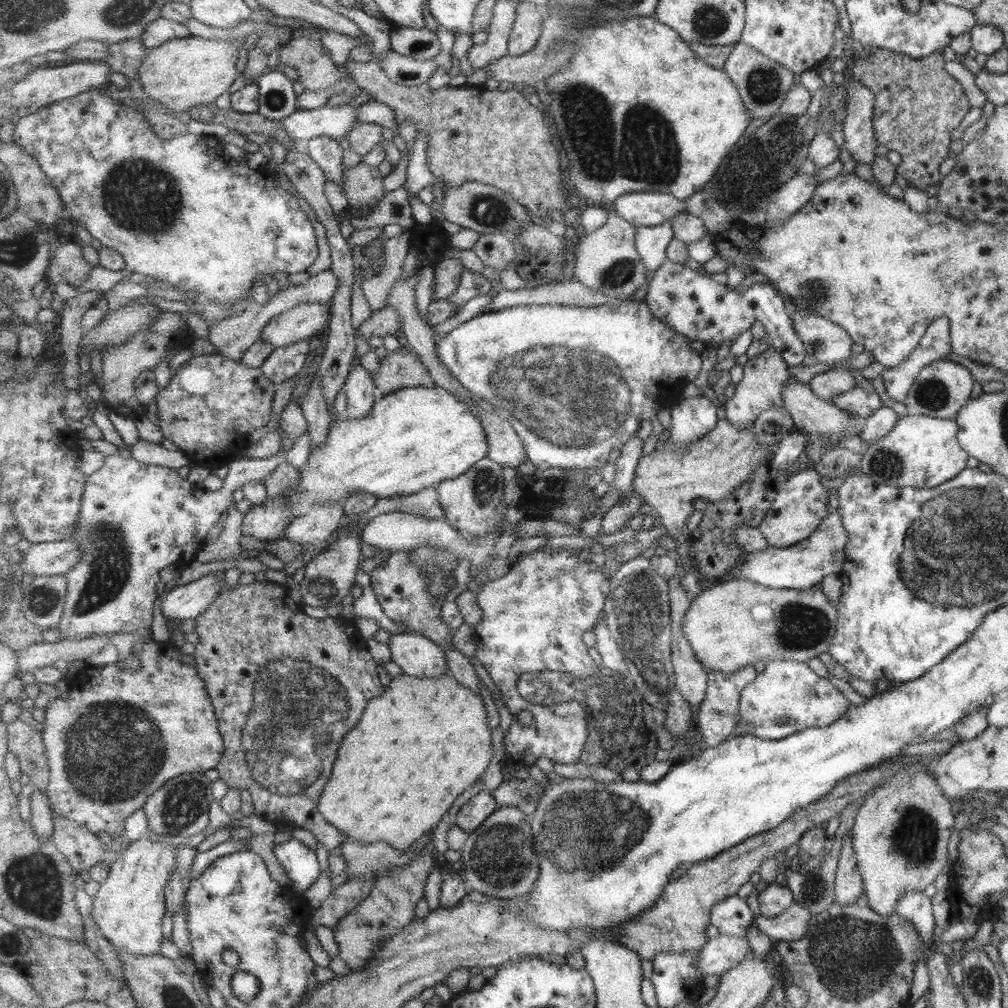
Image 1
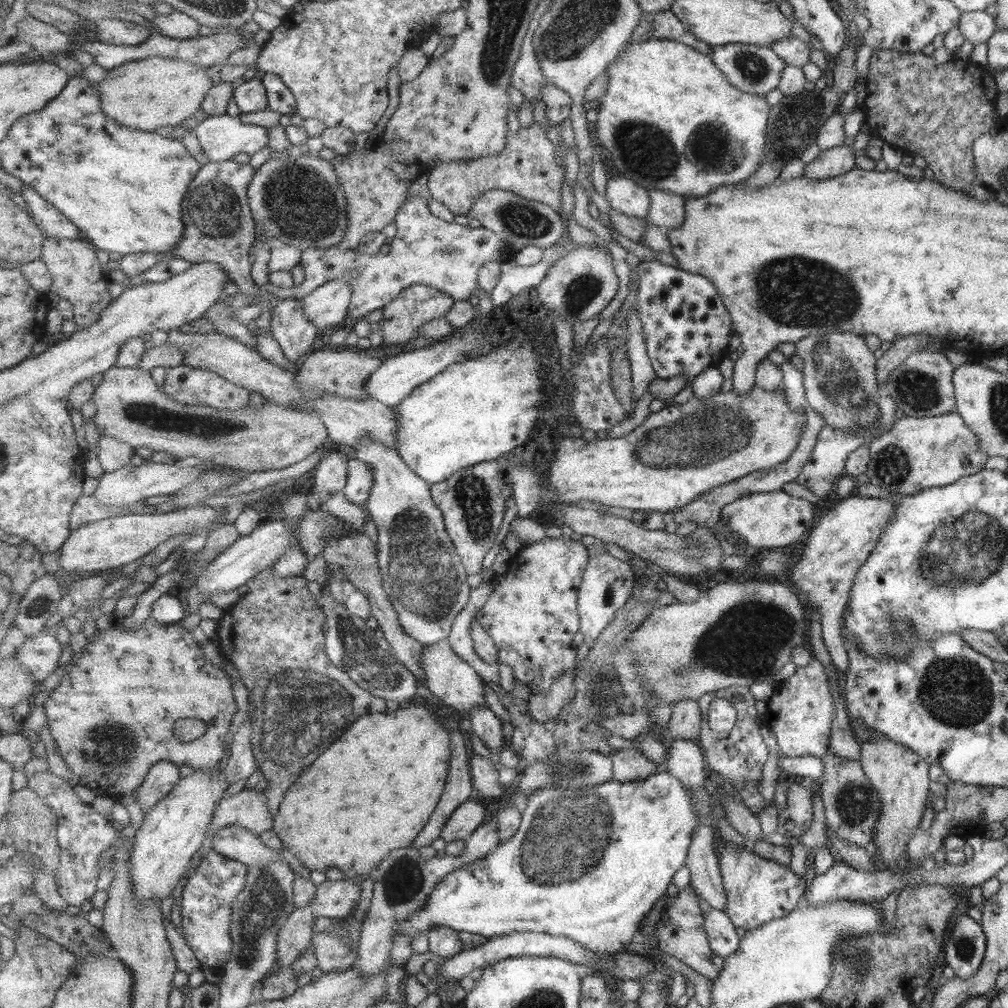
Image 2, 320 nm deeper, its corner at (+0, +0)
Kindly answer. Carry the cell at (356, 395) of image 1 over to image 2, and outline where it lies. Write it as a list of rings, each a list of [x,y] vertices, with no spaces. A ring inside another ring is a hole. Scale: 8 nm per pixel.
[[[362,438],[350,451],[353,458],[368,462],[374,472],[374,487],[366,506],[378,531],[378,561],[383,586],[390,596],[394,609],[405,632],[425,646],[437,644],[449,638],[456,616],[468,605],[472,587],[467,584],[468,571],[463,558],[456,551],[452,536],[444,521],[444,514],[433,500],[431,483],[421,478],[395,450],[376,438]]]

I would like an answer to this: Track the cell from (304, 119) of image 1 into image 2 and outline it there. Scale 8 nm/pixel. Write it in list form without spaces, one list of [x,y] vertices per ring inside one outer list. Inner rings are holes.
[[[236,115],[207,117],[193,128],[204,154],[209,160],[227,164],[235,154],[259,152],[269,144],[269,129],[243,124]]]

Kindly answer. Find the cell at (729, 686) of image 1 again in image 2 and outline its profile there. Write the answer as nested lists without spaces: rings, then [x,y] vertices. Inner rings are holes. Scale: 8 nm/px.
[[[729,686],[729,688],[709,692],[699,700],[702,712],[702,730],[700,733],[699,746],[707,759],[708,767],[722,776],[725,781],[735,784],[735,790],[741,797],[741,803],[751,813],[757,814],[765,809],[765,802],[758,795],[756,786],[761,780],[761,770],[767,760],[767,748],[759,736],[759,727],[756,723],[758,718],[755,709],[755,699],[751,697],[748,687]],[[716,698],[726,698],[736,710],[734,725],[729,731],[715,731],[708,722],[708,712],[712,702]]]

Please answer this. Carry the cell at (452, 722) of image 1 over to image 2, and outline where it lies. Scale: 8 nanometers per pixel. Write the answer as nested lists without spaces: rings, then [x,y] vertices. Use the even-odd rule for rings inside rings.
[[[410,701],[410,702],[408,702],[408,703],[404,703],[404,704],[401,704],[401,708],[399,708],[399,710],[395,710],[395,712],[389,712],[389,714],[369,714],[369,716],[365,716],[365,715],[363,715],[363,716],[360,716],[360,717],[359,717],[359,718],[358,718],[358,719],[357,719],[357,720],[356,720],[356,721],[355,721],[355,722],[354,722],[354,723],[353,723],[353,724],[352,724],[352,725],[351,725],[351,726],[350,726],[350,727],[349,727],[349,730],[347,730],[347,732],[345,732],[345,738],[339,738],[339,740],[337,740],[337,742],[335,742],[335,744],[333,744],[333,746],[331,746],[331,748],[329,748],[329,750],[325,750],[325,753],[323,753],[323,754],[321,754],[321,758],[319,758],[319,760],[317,760],[317,764],[315,764],[315,766],[311,766],[311,768],[308,768],[308,769],[307,769],[307,770],[305,770],[305,774],[301,774],[301,778],[299,778],[299,780],[297,780],[297,782],[296,782],[296,784],[295,784],[295,785],[293,785],[293,786],[291,786],[291,788],[290,788],[290,789],[289,789],[289,790],[288,790],[288,793],[287,793],[287,794],[285,794],[285,798],[284,798],[284,804],[283,804],[283,805],[281,805],[281,812],[280,812],[280,813],[279,813],[279,814],[275,814],[275,828],[273,828],[273,830],[275,830],[275,832],[277,832],[277,836],[278,836],[278,838],[279,838],[279,839],[280,839],[280,840],[281,840],[281,844],[283,844],[283,845],[284,845],[284,846],[285,846],[285,847],[286,847],[286,848],[288,848],[288,849],[289,849],[289,851],[288,851],[288,853],[291,853],[291,854],[293,854],[293,856],[295,856],[295,857],[298,857],[298,858],[299,858],[299,859],[300,859],[300,862],[302,862],[302,863],[303,863],[303,865],[304,865],[304,866],[305,866],[305,867],[306,867],[306,868],[307,868],[307,869],[309,869],[309,871],[310,871],[310,872],[311,872],[311,871],[317,871],[317,870],[319,870],[319,871],[321,871],[321,872],[322,872],[322,873],[325,873],[325,872],[327,872],[327,870],[329,870],[329,869],[330,869],[330,868],[333,868],[333,867],[336,867],[336,868],[337,868],[337,869],[339,869],[339,870],[341,870],[341,871],[342,871],[342,872],[343,872],[343,873],[344,873],[344,874],[346,874],[346,875],[347,875],[347,874],[350,874],[350,875],[351,875],[351,876],[355,876],[355,875],[361,875],[361,876],[368,876],[368,875],[370,875],[370,874],[371,874],[371,873],[372,873],[372,872],[373,872],[373,873],[375,873],[375,872],[376,872],[376,871],[378,871],[378,869],[379,869],[379,867],[380,867],[380,865],[381,865],[381,864],[382,864],[382,862],[383,862],[383,860],[384,860],[384,858],[385,858],[385,857],[387,857],[387,856],[388,856],[388,854],[389,854],[389,853],[391,853],[391,852],[392,852],[392,850],[395,850],[395,849],[402,849],[402,848],[407,848],[407,847],[408,847],[408,846],[411,846],[411,844],[414,844],[414,842],[415,842],[415,841],[416,841],[416,838],[417,838],[417,837],[419,837],[419,836],[420,836],[420,832],[421,832],[421,831],[422,831],[422,830],[423,830],[423,829],[424,829],[424,826],[425,826],[425,825],[427,825],[427,824],[428,824],[428,822],[429,822],[429,819],[431,819],[431,818],[432,818],[432,815],[433,815],[433,814],[434,814],[434,813],[436,813],[436,809],[437,809],[437,806],[438,806],[438,803],[439,803],[439,802],[440,802],[440,800],[441,800],[441,796],[443,796],[443,793],[444,793],[444,792],[445,792],[445,787],[444,787],[444,786],[445,786],[445,785],[448,785],[448,784],[449,784],[449,782],[447,782],[447,784],[445,784],[445,778],[447,778],[447,772],[449,772],[449,758],[451,758],[451,738],[453,738],[453,735],[451,735],[451,734],[449,734],[449,732],[451,732],[451,731],[450,731],[450,728],[445,728],[445,726],[443,726],[443,724],[441,724],[441,722],[439,722],[439,718],[438,718],[438,716],[437,716],[437,715],[435,715],[435,713],[433,713],[433,711],[434,711],[434,710],[431,710],[431,708],[428,708],[428,707],[427,707],[427,706],[426,706],[426,705],[425,705],[425,704],[424,704],[424,703],[421,703],[421,704],[419,704],[419,703],[417,703],[417,702],[412,702],[412,701]]]

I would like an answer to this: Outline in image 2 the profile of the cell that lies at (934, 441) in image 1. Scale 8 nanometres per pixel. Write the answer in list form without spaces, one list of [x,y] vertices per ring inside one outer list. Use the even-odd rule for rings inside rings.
[[[955,412],[925,418],[902,416],[896,419],[888,431],[871,440],[868,447],[868,463],[864,474],[869,484],[889,494],[915,494],[925,488],[945,486],[958,478],[975,474],[984,468],[986,454],[979,448],[976,436]]]

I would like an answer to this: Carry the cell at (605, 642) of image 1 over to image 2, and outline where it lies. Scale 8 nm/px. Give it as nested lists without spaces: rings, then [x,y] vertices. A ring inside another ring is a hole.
[[[595,541],[588,547],[590,554],[588,568],[584,570],[584,582],[578,598],[580,611],[580,632],[584,634],[583,642],[589,647],[595,644],[599,635],[613,622],[618,610],[621,610],[631,595],[637,576],[630,566],[615,556],[611,556],[603,542]]]

